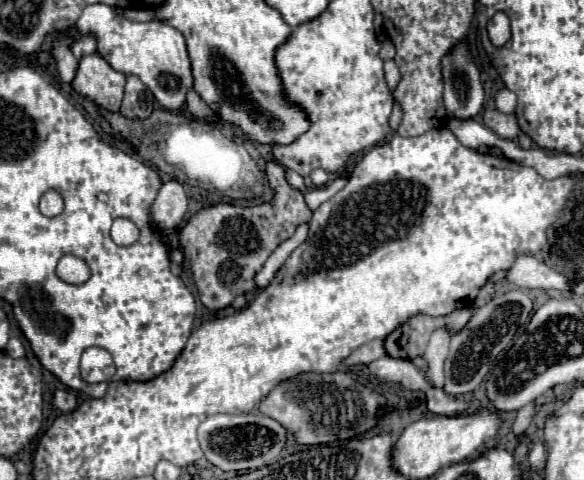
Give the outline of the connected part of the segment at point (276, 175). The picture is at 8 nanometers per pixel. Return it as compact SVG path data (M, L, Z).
M266 160L266 178L274 190L270 202L258 206L214 204L198 210L184 228L178 230L180 248L192 262L194 282L202 304L208 310L230 306L234 296L256 290L254 274L264 266L274 248L296 232L296 226L310 222L312 210L306 206L300 190L288 186L284 168L276 160Z

